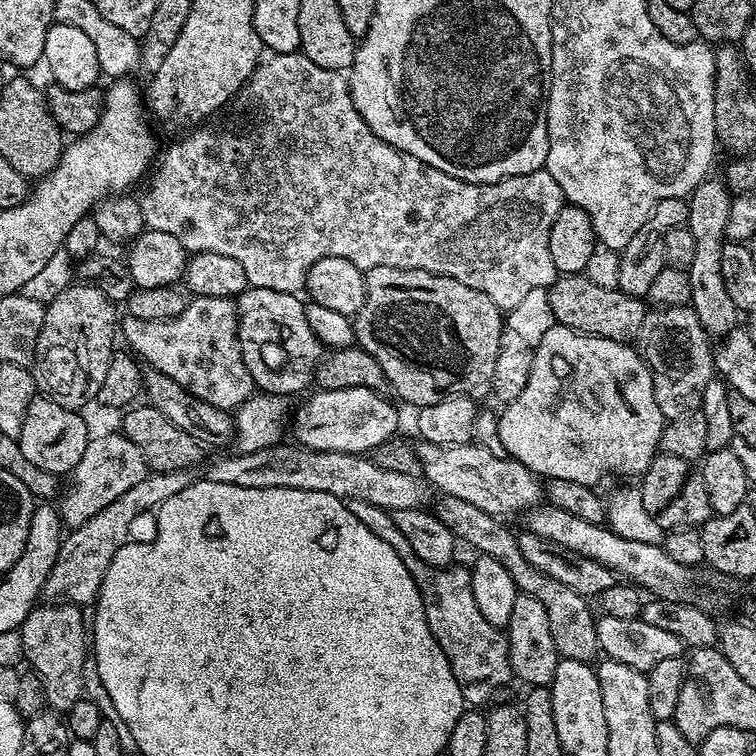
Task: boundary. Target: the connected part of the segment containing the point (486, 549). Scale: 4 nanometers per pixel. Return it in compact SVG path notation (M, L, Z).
M440 494L435 497L435 500L434 511L437 518L453 532L457 541L464 543L465 540L473 548L473 553L502 562L502 566L510 570L510 578L514 578L517 589L525 596L538 598L538 602L546 606L546 618L550 618L550 634L554 634L556 653L561 658L577 660L583 664L597 659L600 652L596 633L597 617L592 616L592 608L588 605L591 603L582 594L570 590L570 586L562 586L558 578L550 578L542 570L536 570L522 554L518 546L517 533L511 532L504 525L507 523L501 517L486 514L486 510L478 510L478 506L470 506L470 502L462 502L462 498Z

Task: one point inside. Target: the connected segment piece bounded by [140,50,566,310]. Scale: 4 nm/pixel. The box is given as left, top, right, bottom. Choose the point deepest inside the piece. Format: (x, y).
(305, 179)

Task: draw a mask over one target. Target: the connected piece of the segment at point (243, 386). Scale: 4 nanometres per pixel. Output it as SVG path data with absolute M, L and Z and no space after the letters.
M197 296L189 299L188 305L182 310L182 314L165 320L147 320L146 318L134 318L125 315L122 320L122 340L123 336L125 342L129 344L127 347L147 367L161 371L162 374L182 386L194 398L205 400L218 408L235 410L254 395L254 385L246 370L246 362L242 362L242 350L238 342L235 299Z

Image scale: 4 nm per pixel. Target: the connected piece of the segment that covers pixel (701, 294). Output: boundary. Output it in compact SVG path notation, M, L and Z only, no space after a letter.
M709 178L703 180L687 197L688 223L690 234L694 234L694 262L686 269L690 278L690 307L698 314L705 332L712 338L723 338L737 327L738 309L726 290L722 278L722 250L726 237L726 218L730 218L730 206L733 193L723 179Z

